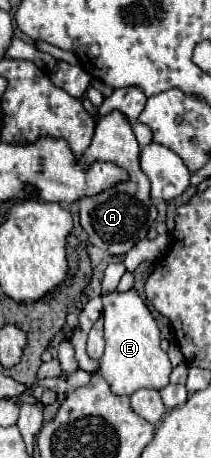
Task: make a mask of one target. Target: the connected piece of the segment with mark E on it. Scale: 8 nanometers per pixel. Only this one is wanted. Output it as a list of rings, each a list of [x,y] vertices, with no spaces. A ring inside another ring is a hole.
[[[135,288],[127,292],[107,292],[103,294],[103,318],[105,318],[105,354],[99,360],[103,378],[111,384],[115,394],[133,394],[139,388],[161,390],[169,384],[171,362],[161,350],[161,332],[153,320],[149,308],[141,300]]]

